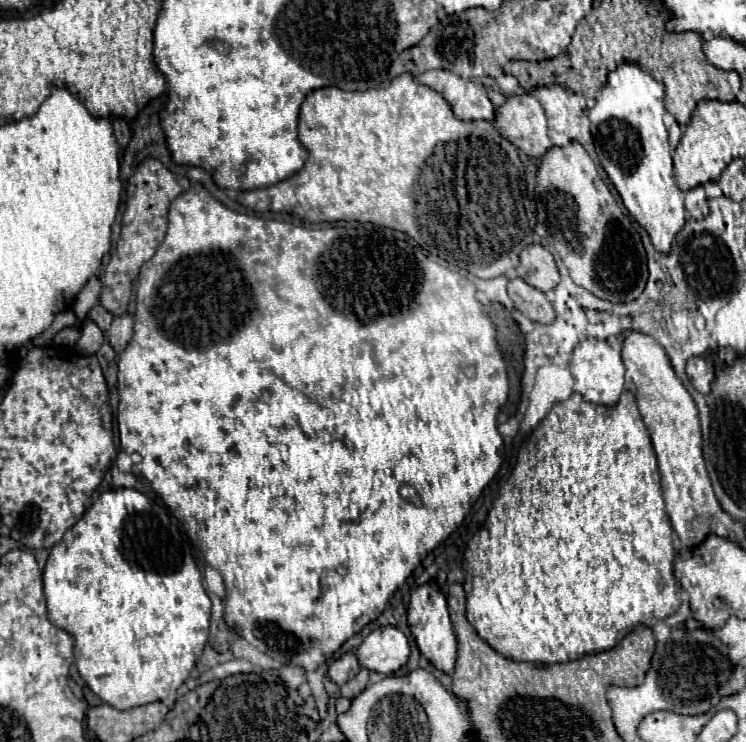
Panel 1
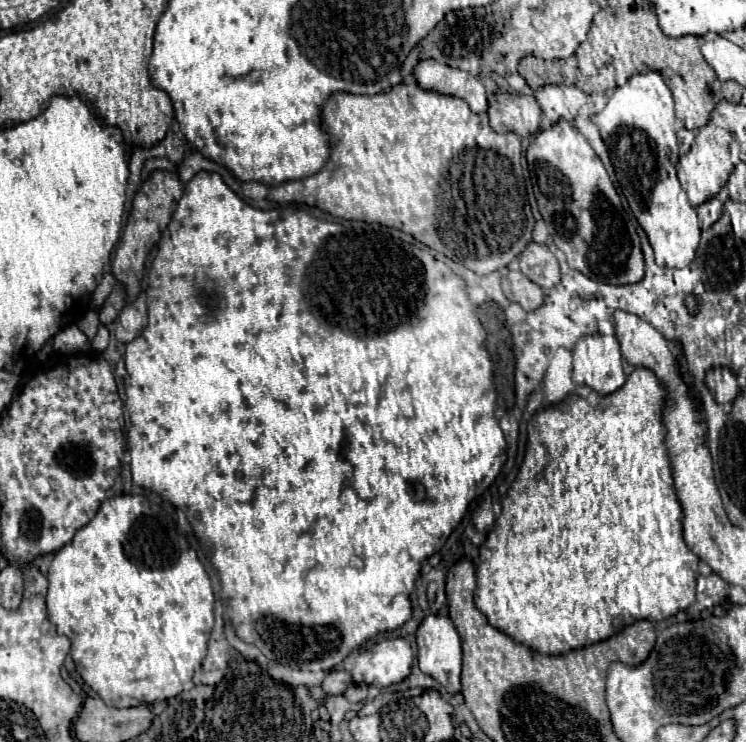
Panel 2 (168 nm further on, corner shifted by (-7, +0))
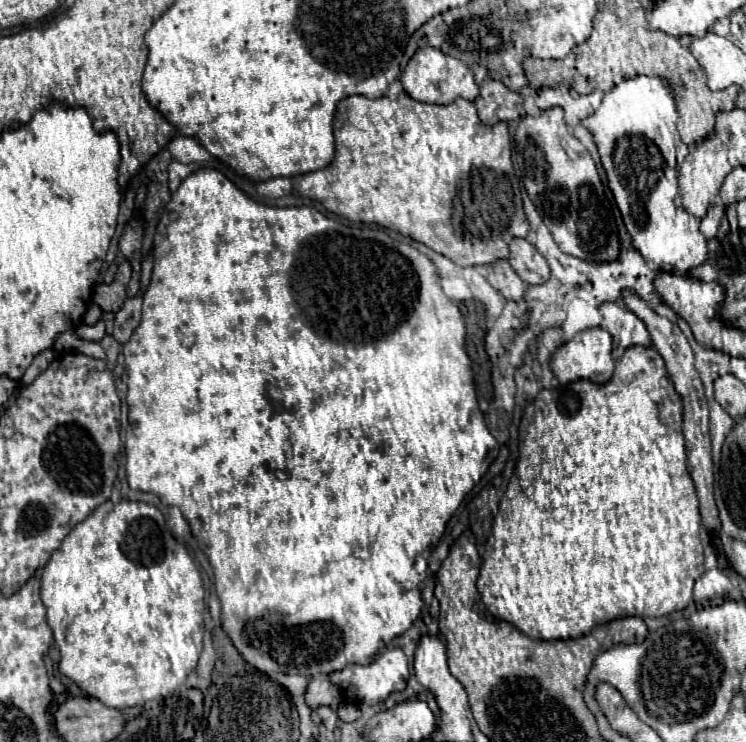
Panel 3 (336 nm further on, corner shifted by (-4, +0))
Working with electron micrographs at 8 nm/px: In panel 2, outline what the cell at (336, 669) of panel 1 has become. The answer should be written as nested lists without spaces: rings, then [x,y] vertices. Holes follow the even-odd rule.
[[[330,672],[322,682],[322,692],[328,696],[338,696],[338,694],[344,694],[350,684],[352,684],[352,678],[348,672]]]

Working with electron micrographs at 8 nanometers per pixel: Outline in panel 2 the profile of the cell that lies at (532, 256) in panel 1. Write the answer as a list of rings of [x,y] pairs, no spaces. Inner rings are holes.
[[[530,242],[520,254],[520,270],[540,288],[554,288],[560,282],[560,268],[554,254],[544,246]]]

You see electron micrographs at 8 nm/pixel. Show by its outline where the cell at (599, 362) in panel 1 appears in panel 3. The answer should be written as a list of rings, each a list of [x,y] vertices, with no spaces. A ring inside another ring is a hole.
[[[589,328],[575,334],[571,342],[563,344],[555,352],[555,356],[551,358],[551,368],[561,384],[569,384],[575,380],[591,380],[595,384],[607,384],[615,370],[615,362],[611,358],[611,336],[603,328]]]

